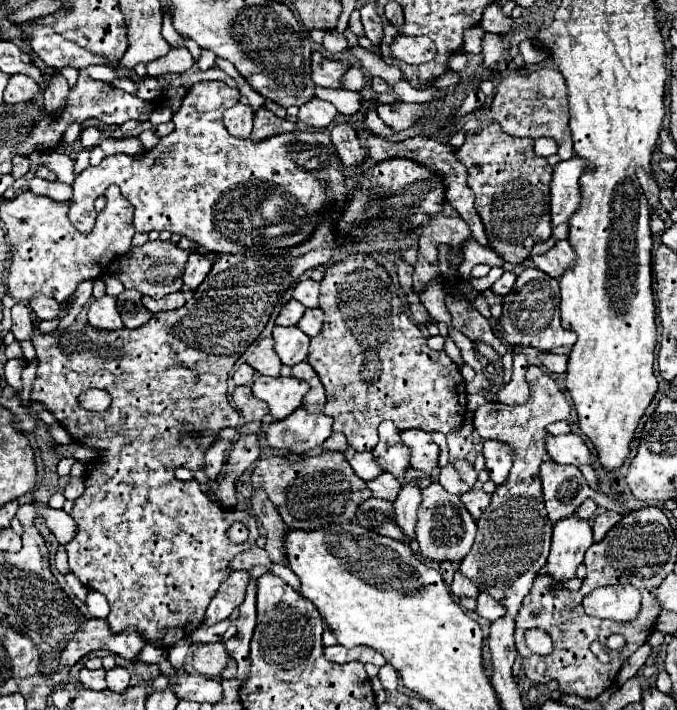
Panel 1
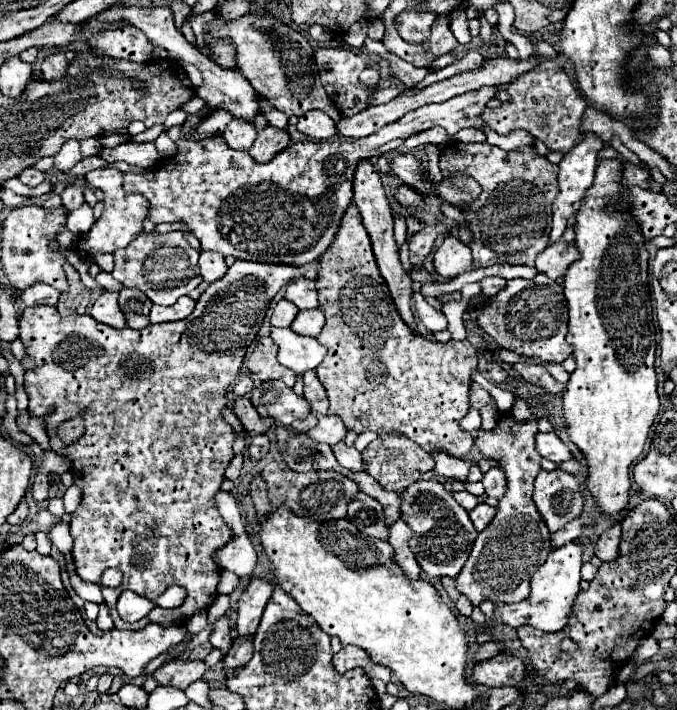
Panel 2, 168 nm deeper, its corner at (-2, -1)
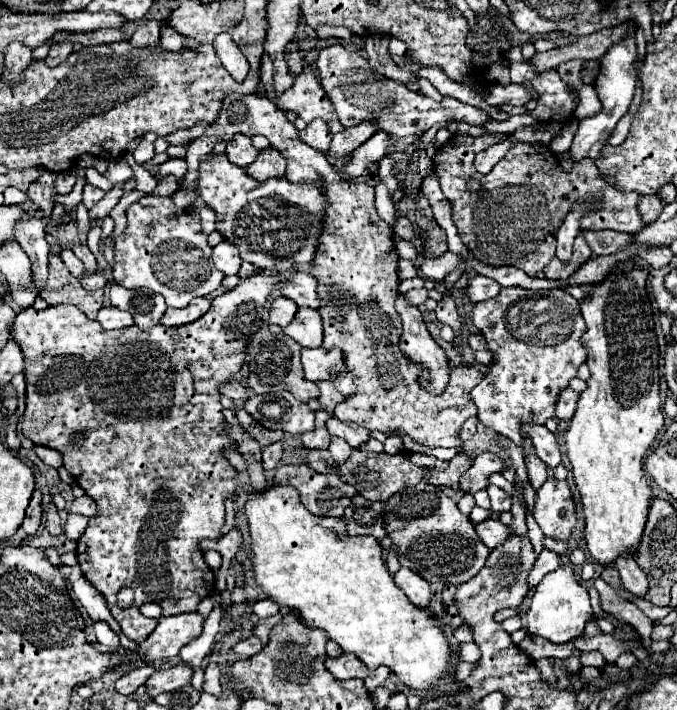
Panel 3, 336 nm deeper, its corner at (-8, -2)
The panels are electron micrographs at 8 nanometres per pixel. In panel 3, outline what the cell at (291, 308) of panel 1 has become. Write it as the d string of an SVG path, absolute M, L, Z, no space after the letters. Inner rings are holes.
M278 296L272 300L270 304L270 314L268 314L268 322L270 324L278 324L278 326L288 326L292 322L292 318L296 316L298 306L294 306L294 302L290 302L284 296Z

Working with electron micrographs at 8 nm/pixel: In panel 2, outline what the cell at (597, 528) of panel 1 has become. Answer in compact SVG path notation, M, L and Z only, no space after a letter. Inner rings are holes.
M614 523L600 535L598 543L594 545L594 555L600 561L612 561L618 557L618 543L620 543L620 523Z

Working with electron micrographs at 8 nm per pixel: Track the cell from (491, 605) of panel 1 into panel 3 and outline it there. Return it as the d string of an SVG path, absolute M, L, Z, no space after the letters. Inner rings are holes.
M560 566L558 570L550 572L544 576L544 580L538 584L530 612L526 616L528 624L526 630L528 634L542 636L544 640L550 640L554 644L566 644L578 636L582 636L586 622L592 618L592 608L590 608L590 596L586 588L580 586L576 580L576 574L572 566Z

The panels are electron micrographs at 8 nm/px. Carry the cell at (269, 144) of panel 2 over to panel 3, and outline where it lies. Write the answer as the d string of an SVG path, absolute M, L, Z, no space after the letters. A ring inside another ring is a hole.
M274 148L262 150L258 158L246 168L246 172L258 182L266 182L270 178L282 178L284 170L286 170L286 160Z

